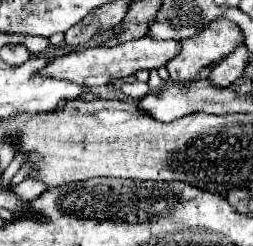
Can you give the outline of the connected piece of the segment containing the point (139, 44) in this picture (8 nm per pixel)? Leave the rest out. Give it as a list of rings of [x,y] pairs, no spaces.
[[[143,36],[143,38],[131,40],[131,42],[113,46],[113,48],[95,46],[95,48],[83,48],[79,52],[57,56],[51,62],[47,62],[47,66],[43,68],[43,74],[51,76],[51,78],[71,80],[71,82],[77,82],[87,88],[107,86],[113,78],[127,78],[137,70],[153,70],[153,68],[165,66],[167,60],[179,52],[179,48],[181,46],[175,40],[155,40],[155,38]]]

